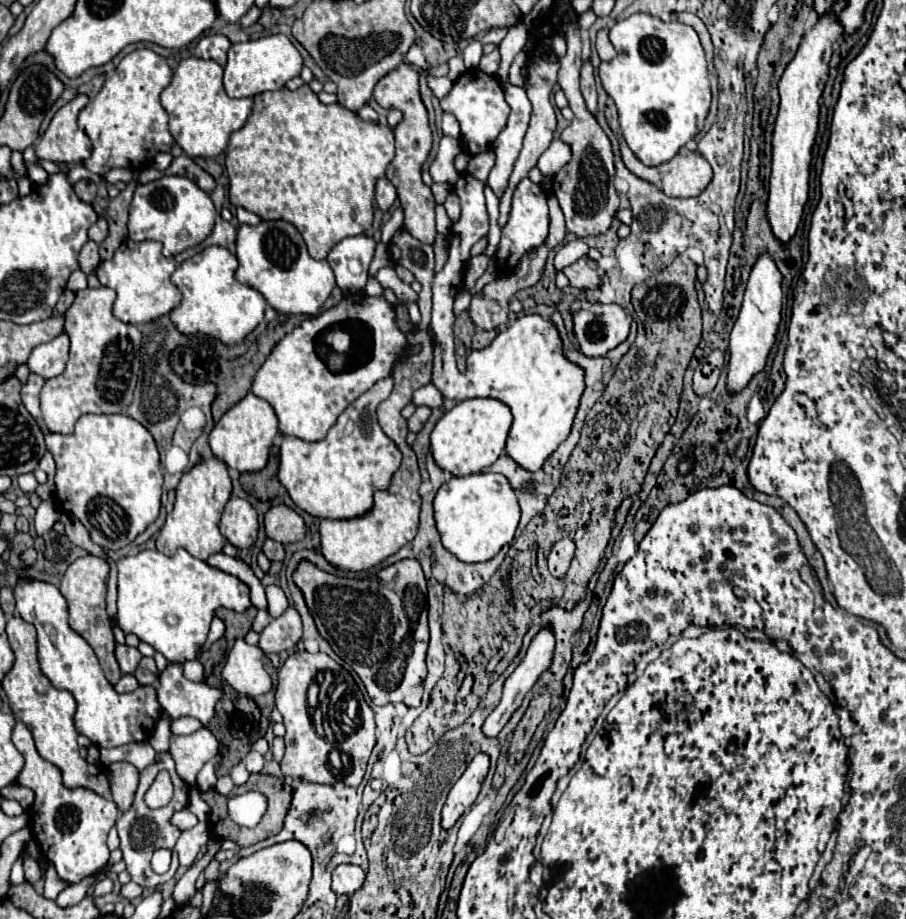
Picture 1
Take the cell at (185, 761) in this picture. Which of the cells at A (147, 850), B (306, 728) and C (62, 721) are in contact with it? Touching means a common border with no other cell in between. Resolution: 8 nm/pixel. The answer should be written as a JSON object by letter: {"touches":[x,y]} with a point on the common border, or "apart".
{"A":{"touches":[176,770]},"B":"apart","C":"apart"}

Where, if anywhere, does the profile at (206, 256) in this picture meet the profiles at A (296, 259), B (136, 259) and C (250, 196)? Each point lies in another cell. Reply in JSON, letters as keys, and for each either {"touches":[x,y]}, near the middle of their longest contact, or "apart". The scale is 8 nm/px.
{"A":{"touches":[254,289]},"B":{"touches":[178,289]},"C":"apart"}

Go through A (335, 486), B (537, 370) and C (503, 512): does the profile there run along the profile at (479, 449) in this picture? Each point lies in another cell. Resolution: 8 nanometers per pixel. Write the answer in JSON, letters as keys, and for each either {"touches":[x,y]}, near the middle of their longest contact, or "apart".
{"A":"apart","B":{"touches":[503,404]},"C":{"touches":[468,475]}}

